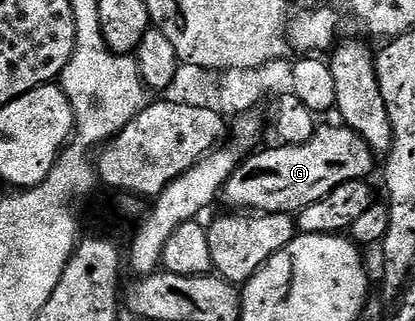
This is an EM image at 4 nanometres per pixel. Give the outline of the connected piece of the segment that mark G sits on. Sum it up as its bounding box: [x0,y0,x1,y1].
[222,123,374,214]

